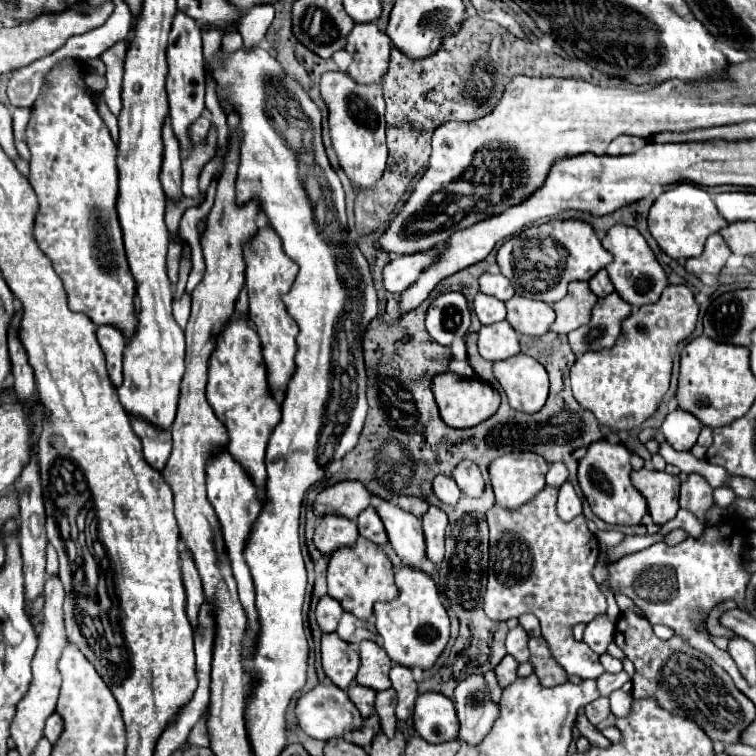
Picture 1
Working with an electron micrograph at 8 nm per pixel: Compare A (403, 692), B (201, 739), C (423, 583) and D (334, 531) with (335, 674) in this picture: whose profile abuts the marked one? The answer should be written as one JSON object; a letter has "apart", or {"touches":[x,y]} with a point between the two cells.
{"A":"apart","B":"apart","C":"apart","D":"apart"}

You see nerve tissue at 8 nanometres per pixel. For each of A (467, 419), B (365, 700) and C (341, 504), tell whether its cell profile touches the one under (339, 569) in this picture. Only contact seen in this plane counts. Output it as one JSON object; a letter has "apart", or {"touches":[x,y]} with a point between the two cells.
{"A":"apart","B":"apart","C":"apart"}

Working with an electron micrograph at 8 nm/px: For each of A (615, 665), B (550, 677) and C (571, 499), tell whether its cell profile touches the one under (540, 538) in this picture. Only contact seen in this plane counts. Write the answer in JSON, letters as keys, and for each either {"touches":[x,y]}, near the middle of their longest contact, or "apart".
{"A":{"touches":[601,663]},"B":{"touches":[554,656]},"C":{"touches":[558,514]}}

